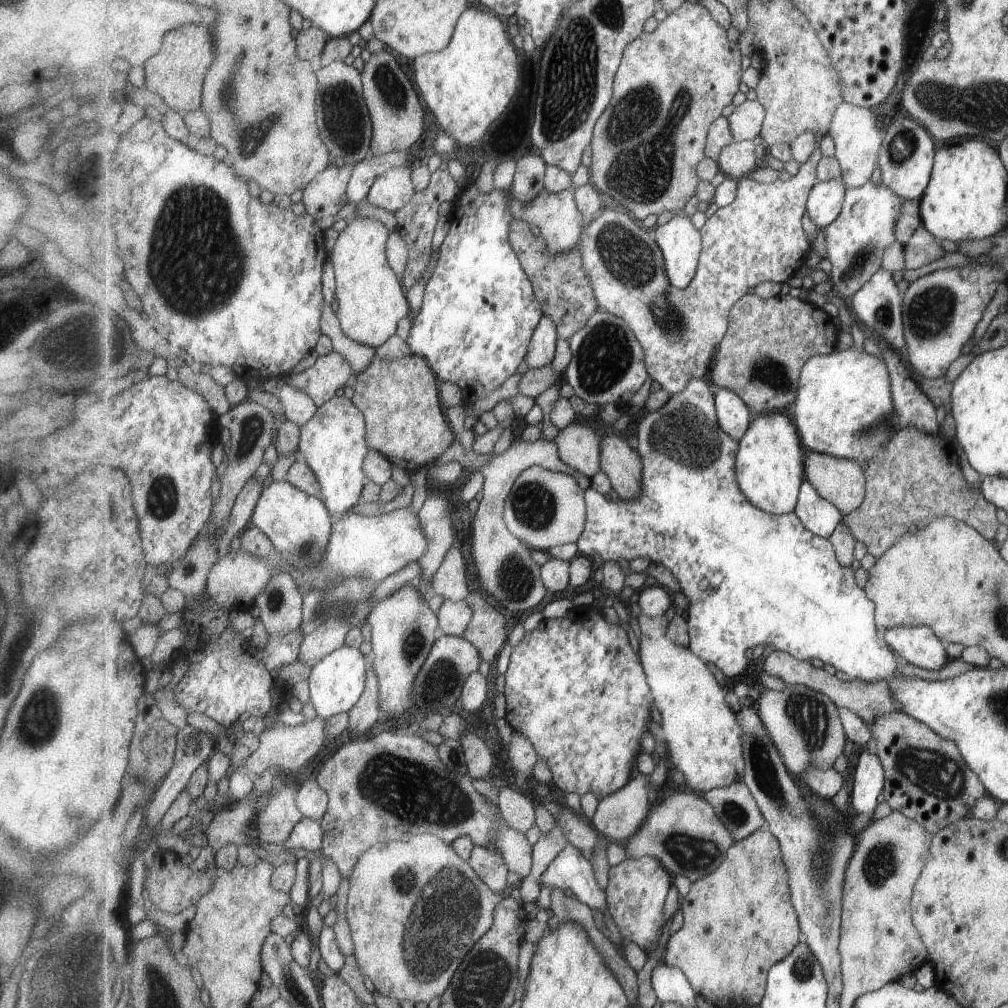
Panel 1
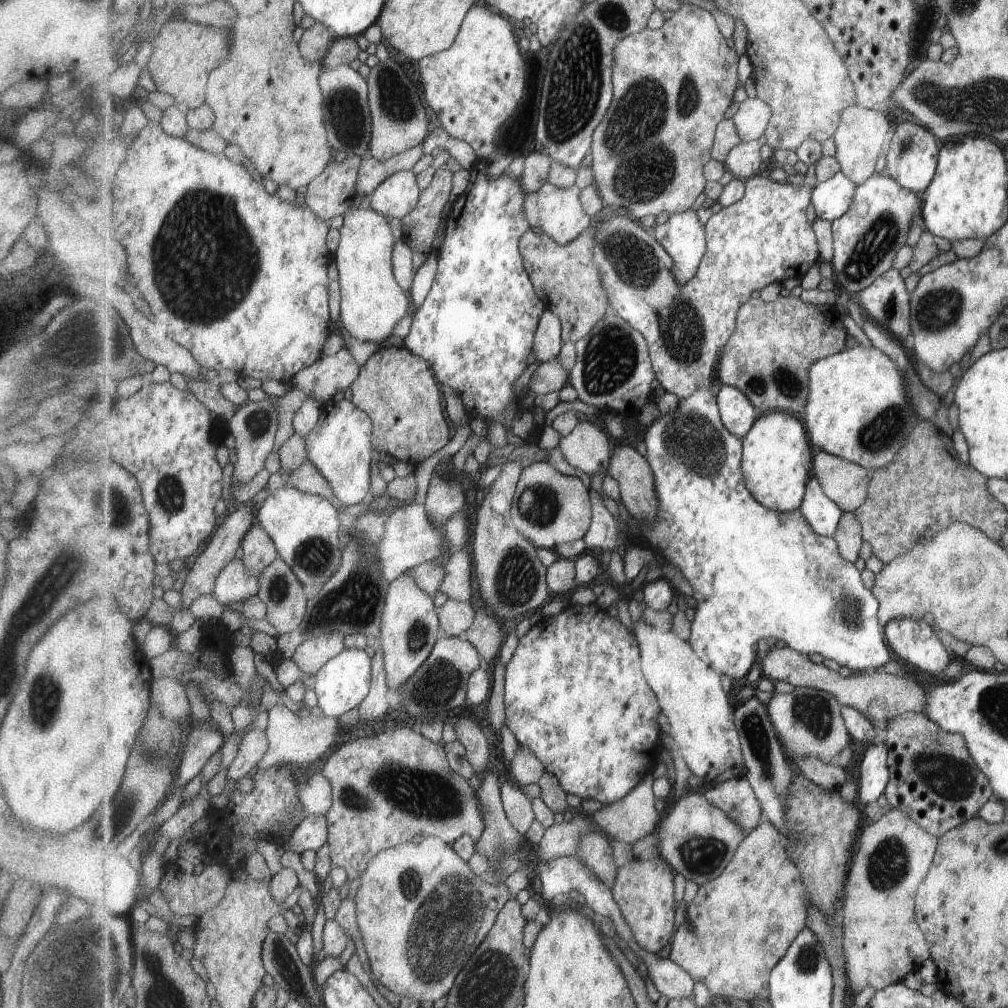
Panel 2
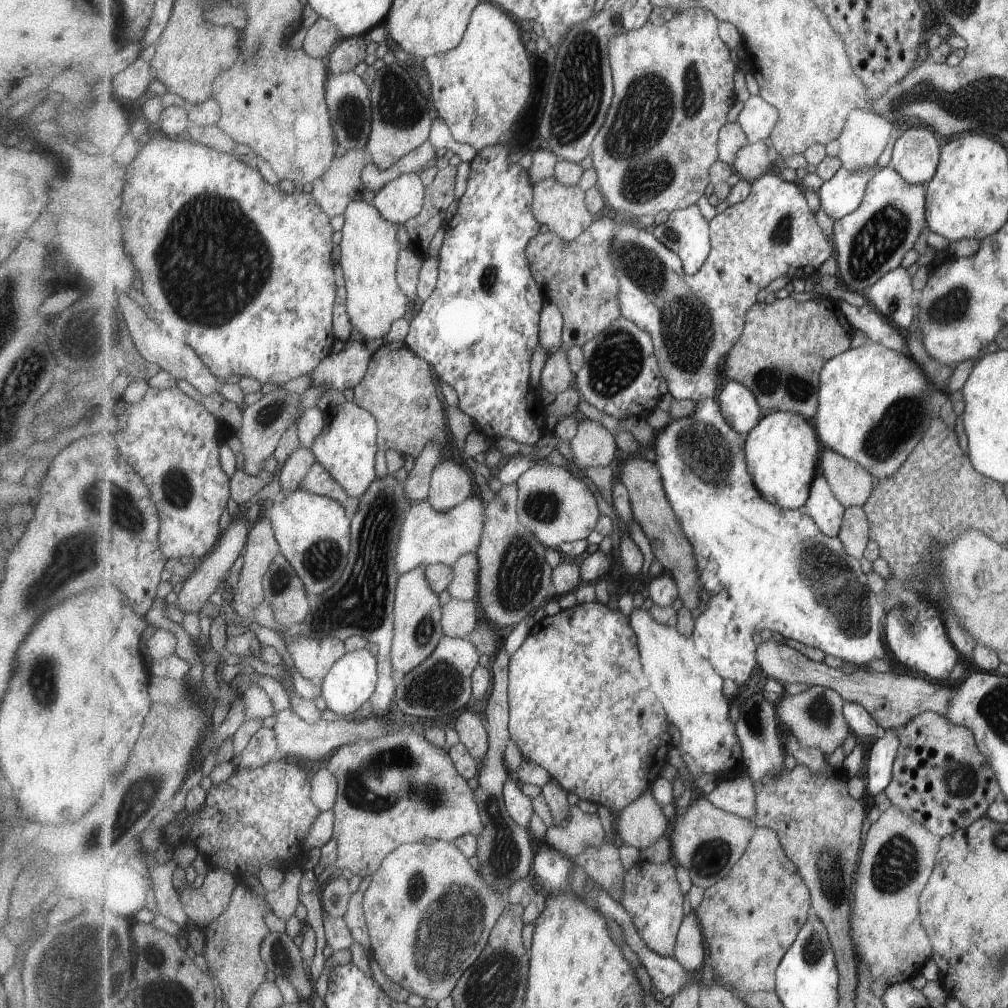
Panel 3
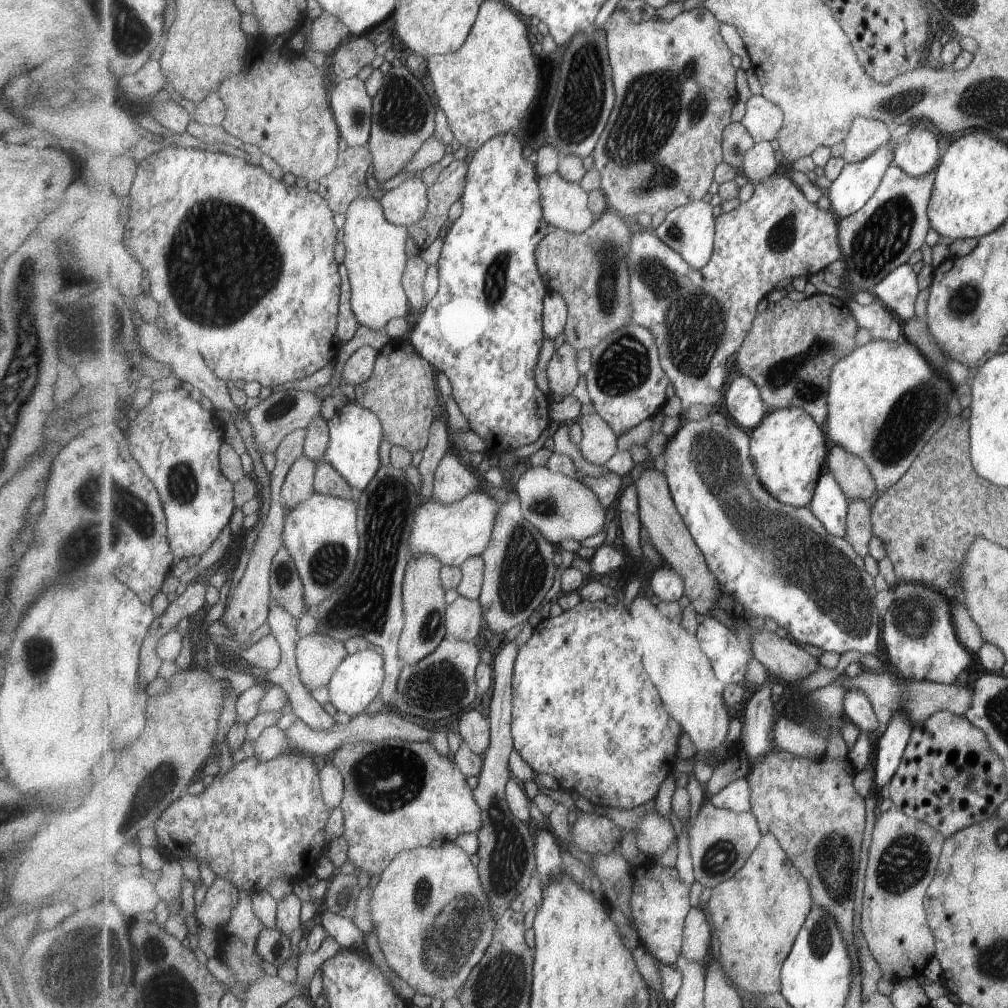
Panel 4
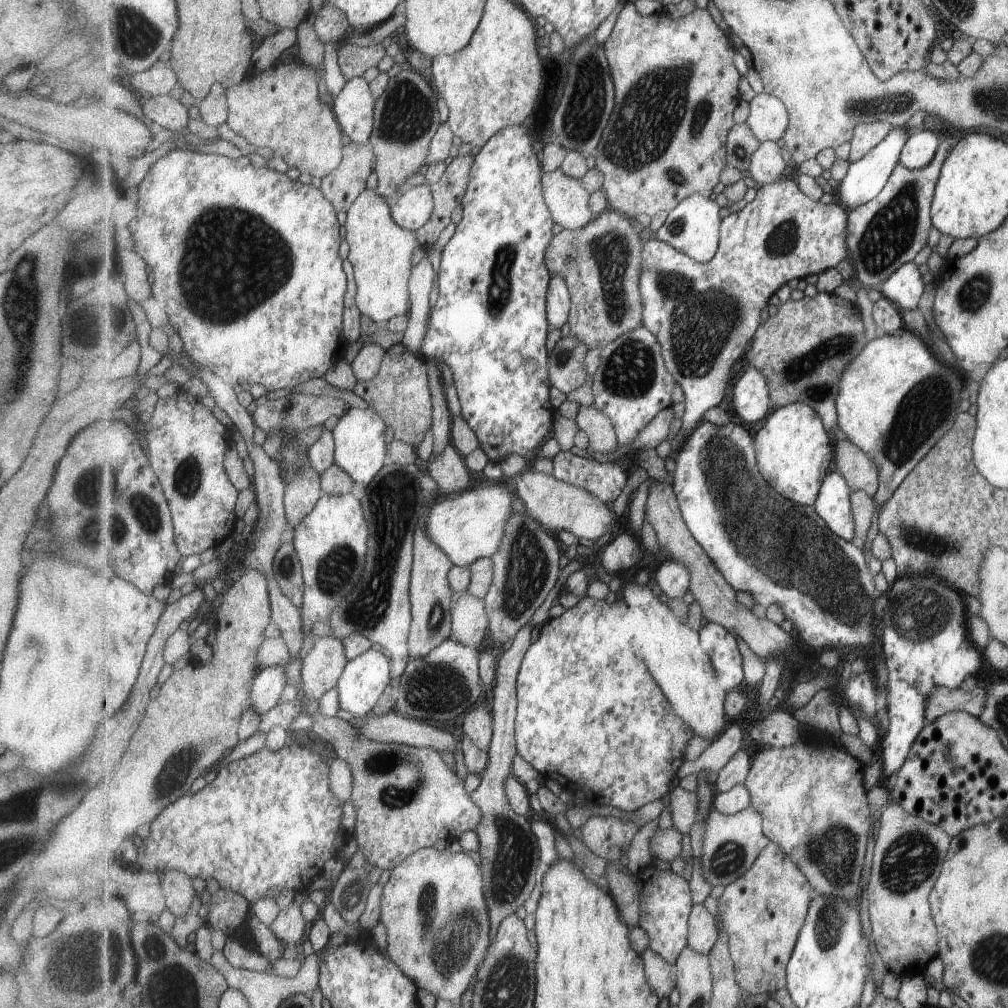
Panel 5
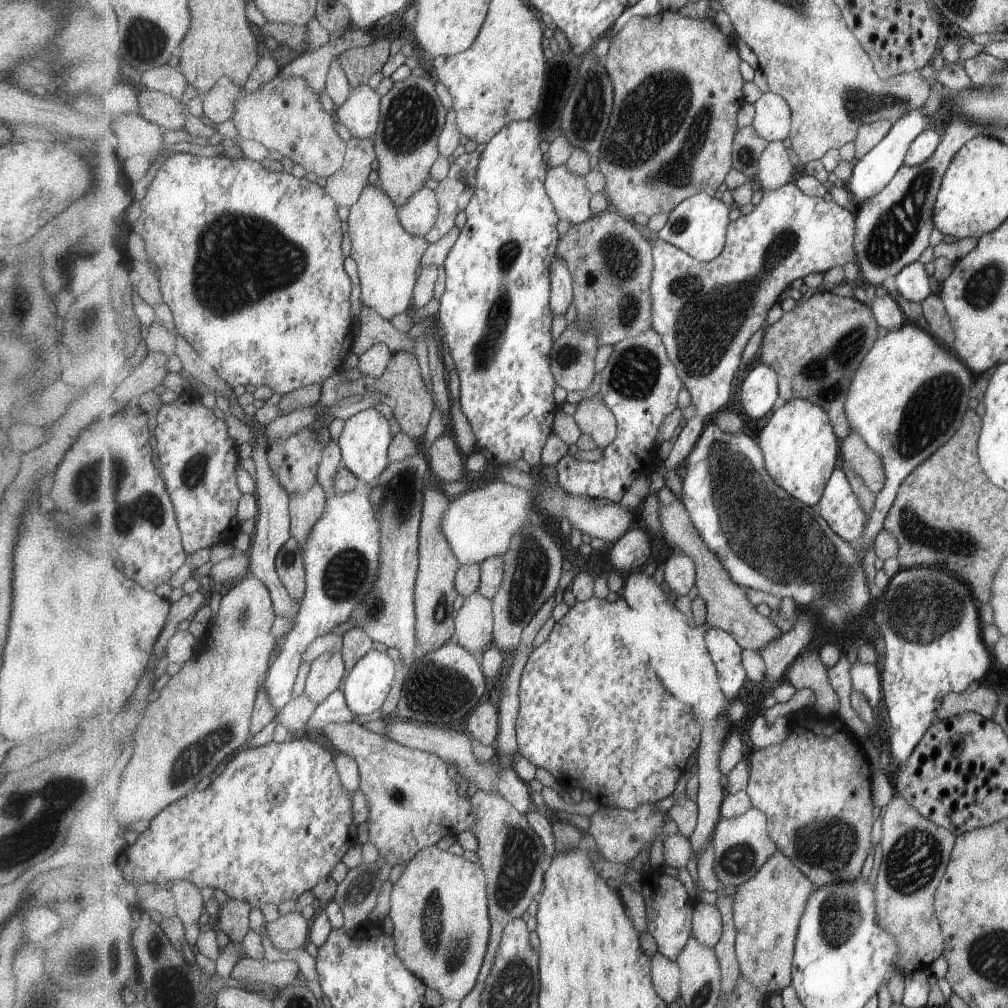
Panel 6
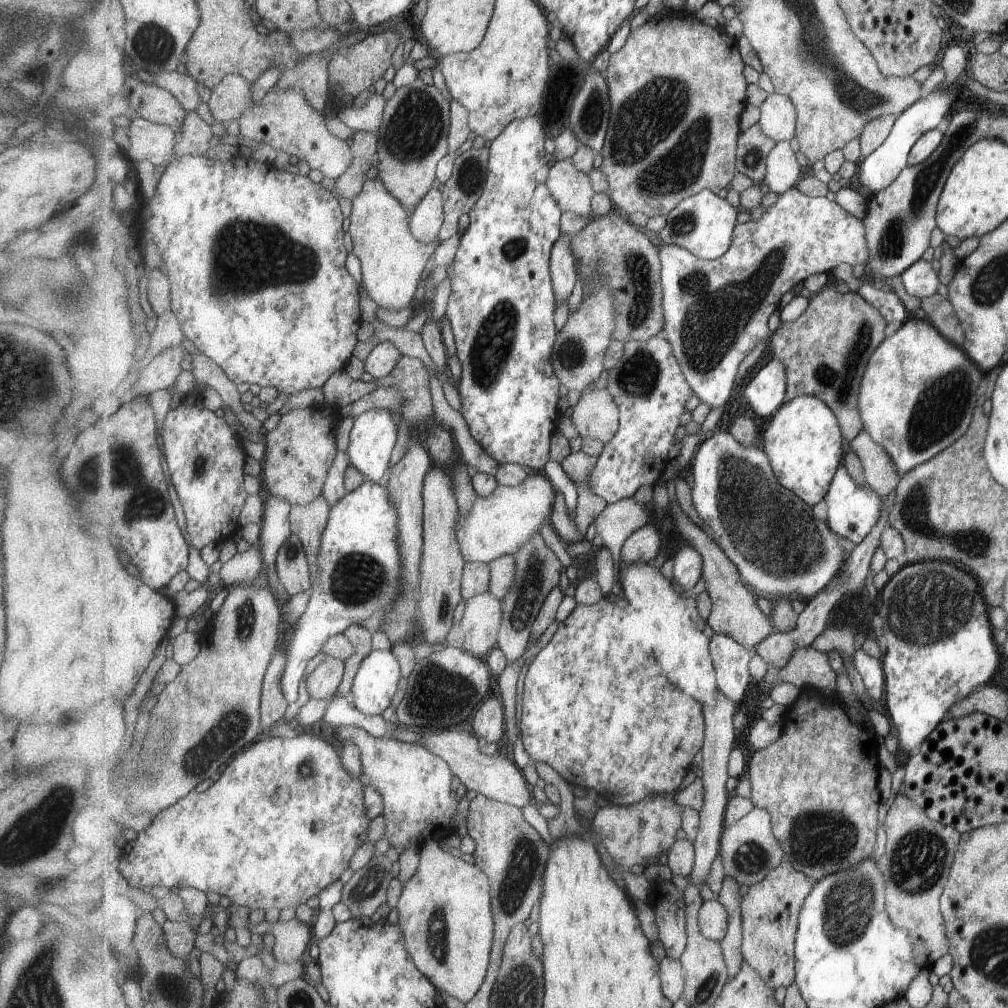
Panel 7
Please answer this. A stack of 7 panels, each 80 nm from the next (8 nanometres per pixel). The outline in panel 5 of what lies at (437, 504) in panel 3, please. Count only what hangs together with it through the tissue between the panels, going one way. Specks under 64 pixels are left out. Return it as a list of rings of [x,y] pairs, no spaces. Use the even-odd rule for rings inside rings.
[[[451,443],[439,454],[439,458],[435,456],[435,460],[427,465],[426,473],[437,483],[441,493],[465,492],[471,482],[471,470],[465,466],[464,457],[457,450]]]

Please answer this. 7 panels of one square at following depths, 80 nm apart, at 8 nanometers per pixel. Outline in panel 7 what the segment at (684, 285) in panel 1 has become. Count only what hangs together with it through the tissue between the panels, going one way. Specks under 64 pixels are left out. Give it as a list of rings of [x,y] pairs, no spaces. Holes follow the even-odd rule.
[[[713,189],[702,190],[685,198],[670,211],[667,224],[660,232],[662,244],[677,245],[699,258],[717,260],[731,248],[740,211],[739,207],[729,204],[729,200],[718,196]]]

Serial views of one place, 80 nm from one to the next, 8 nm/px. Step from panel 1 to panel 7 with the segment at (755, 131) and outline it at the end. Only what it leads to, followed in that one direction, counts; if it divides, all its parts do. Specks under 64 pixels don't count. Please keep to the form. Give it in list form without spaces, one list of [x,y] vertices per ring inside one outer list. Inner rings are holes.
[[[771,93],[760,106],[759,124],[767,136],[777,142],[789,141],[796,137],[798,110],[789,95]]]

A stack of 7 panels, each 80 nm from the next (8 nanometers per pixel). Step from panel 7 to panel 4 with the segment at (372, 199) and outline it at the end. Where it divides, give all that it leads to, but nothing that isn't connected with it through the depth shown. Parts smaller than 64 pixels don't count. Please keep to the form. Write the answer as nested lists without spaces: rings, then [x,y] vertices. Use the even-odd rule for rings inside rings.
[[[367,193],[357,197],[351,203],[345,217],[342,242],[345,244],[346,254],[343,264],[348,270],[351,284],[351,308],[359,324],[373,330],[383,329],[389,321],[397,317],[405,317],[409,312],[410,300],[404,287],[405,269],[410,259],[407,258],[409,232],[406,226],[393,224],[387,218],[382,202]]]

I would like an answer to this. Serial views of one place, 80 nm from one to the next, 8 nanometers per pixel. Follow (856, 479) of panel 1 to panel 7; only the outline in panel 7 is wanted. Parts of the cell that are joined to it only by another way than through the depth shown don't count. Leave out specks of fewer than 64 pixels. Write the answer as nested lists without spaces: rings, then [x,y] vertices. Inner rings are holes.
[[[863,429],[857,438],[847,444],[847,451],[855,451],[864,464],[867,482],[885,498],[899,486],[902,476],[893,457]]]

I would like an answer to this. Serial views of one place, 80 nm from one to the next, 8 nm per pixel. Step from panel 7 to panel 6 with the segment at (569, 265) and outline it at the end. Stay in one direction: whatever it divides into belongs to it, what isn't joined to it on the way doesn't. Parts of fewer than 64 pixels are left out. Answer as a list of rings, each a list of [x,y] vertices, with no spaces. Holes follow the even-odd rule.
[[[556,258],[551,269],[551,310],[553,316],[564,316],[574,302],[573,276],[563,258]]]

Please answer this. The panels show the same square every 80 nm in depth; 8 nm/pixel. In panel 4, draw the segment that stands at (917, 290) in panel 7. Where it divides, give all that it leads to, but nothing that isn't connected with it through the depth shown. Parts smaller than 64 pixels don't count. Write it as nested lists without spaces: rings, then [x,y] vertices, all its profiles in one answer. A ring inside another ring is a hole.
[[[903,264],[893,270],[871,292],[874,298],[880,299],[902,322],[914,316],[913,300],[917,296],[917,282],[911,267]]]

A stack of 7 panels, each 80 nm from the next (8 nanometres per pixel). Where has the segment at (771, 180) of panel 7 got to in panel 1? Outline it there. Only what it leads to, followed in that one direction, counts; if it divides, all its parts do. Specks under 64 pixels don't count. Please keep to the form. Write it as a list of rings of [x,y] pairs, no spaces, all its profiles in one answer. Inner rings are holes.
[[[753,141],[734,142],[721,150],[717,164],[726,177],[741,179],[757,168],[756,144]]]

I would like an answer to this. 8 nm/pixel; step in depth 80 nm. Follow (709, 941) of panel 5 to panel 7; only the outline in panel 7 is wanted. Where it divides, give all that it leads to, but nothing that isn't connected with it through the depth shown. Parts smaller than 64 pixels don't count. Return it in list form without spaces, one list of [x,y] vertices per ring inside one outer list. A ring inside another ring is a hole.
[[[713,898],[702,904],[700,927],[707,938],[722,941],[728,935],[728,924],[728,910],[719,898]]]

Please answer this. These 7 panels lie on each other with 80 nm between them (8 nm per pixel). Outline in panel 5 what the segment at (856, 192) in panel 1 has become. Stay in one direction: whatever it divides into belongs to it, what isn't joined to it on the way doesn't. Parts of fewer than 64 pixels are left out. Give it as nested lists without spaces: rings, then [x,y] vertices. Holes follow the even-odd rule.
[[[949,131],[949,135],[941,142],[940,149],[937,150],[936,156],[927,166],[919,170],[907,170],[903,164],[898,163],[896,170],[893,170],[892,178],[885,186],[881,193],[859,206],[857,210],[849,213],[849,237],[848,237],[848,261],[852,265],[856,278],[862,287],[870,290],[885,282],[887,278],[892,277],[897,270],[901,269],[907,262],[912,261],[921,248],[926,245],[929,228],[931,228],[929,208],[932,198],[935,196],[936,182],[940,177],[941,166],[944,165],[945,154],[951,152],[953,146],[956,146],[958,132]]]

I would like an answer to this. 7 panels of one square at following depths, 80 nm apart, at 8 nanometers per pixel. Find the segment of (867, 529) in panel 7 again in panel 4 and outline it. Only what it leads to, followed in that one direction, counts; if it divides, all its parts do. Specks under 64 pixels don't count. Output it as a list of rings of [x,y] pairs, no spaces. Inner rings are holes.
[[[826,471],[819,478],[816,496],[809,508],[824,523],[830,534],[846,539],[850,501],[831,472]]]

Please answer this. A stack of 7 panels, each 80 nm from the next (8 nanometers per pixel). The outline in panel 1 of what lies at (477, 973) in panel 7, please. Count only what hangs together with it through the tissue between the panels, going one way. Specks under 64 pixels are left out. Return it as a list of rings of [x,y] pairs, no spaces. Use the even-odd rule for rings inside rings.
[[[430,833],[413,835],[409,842],[397,839],[377,842],[377,846],[371,846],[365,850],[365,854],[361,854],[348,881],[346,921],[360,974],[371,980],[377,992],[383,996],[413,1003],[428,1003],[445,994],[445,990],[452,985],[453,976],[460,970],[461,962],[468,957],[469,950],[492,930],[497,904],[511,896],[509,888],[495,894],[461,858],[452,843]]]

